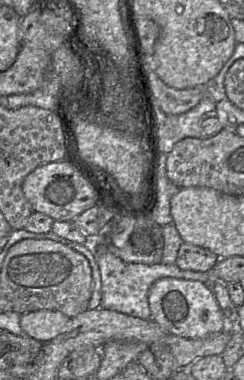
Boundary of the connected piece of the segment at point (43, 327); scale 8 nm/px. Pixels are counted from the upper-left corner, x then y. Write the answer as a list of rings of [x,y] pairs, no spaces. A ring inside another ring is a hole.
[[[38,310],[21,315],[20,326],[29,337],[46,343],[61,334],[70,319],[59,311]]]

